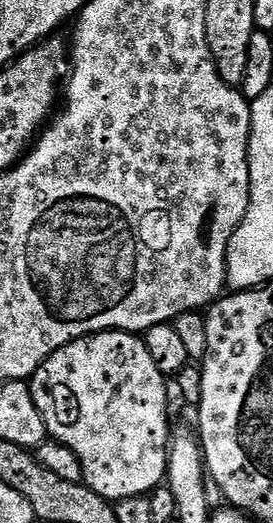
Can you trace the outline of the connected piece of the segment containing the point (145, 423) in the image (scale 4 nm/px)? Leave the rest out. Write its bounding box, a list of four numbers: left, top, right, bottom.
[28,331,172,501]

